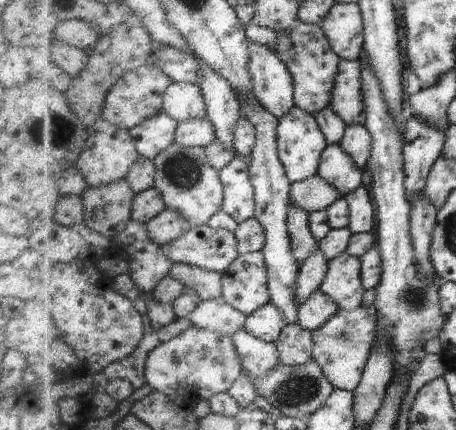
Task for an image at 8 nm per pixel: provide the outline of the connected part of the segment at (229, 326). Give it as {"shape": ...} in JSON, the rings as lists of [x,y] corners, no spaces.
{"shape":[[[222,295],[216,300],[203,300],[188,318],[200,328],[211,328],[232,336],[247,326],[248,317],[245,312],[228,304]]]}

